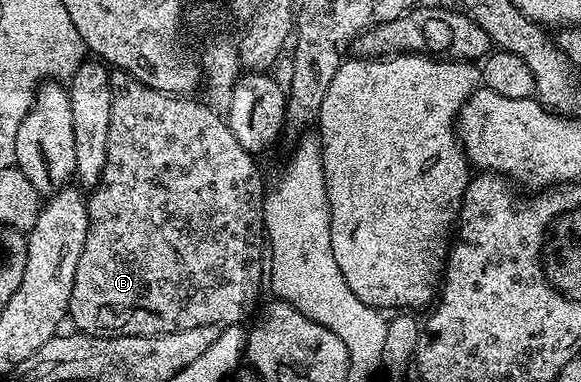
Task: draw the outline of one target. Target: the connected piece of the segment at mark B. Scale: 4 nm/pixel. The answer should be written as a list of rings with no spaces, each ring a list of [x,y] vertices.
[[[116,69],[109,72],[111,89],[111,119],[107,125],[107,155],[103,173],[96,187],[87,199],[89,228],[83,253],[79,253],[79,265],[75,269],[75,285],[71,289],[68,318],[78,332],[87,335],[159,335],[166,329],[191,331],[202,325],[221,325],[230,319],[240,320],[244,311],[253,307],[253,291],[263,287],[261,263],[263,248],[266,246],[265,197],[267,182],[257,168],[254,152],[243,149],[235,141],[228,122],[214,111],[205,101],[196,103],[196,98],[168,95],[165,91],[143,85],[134,75]]]

